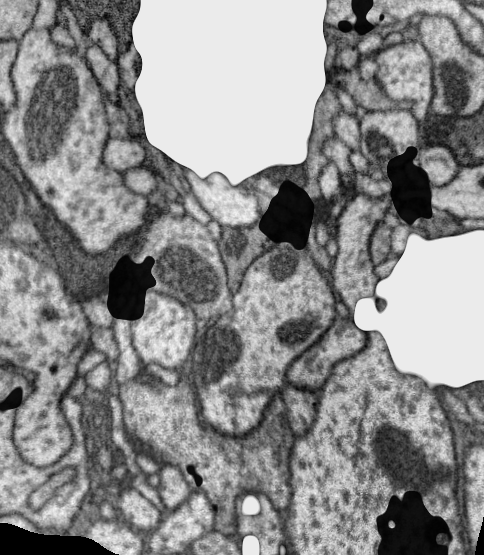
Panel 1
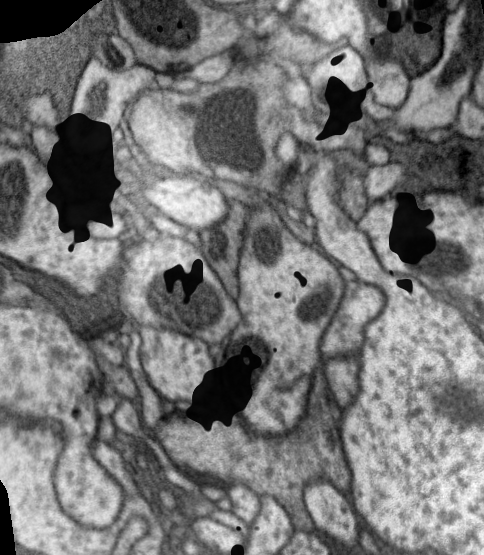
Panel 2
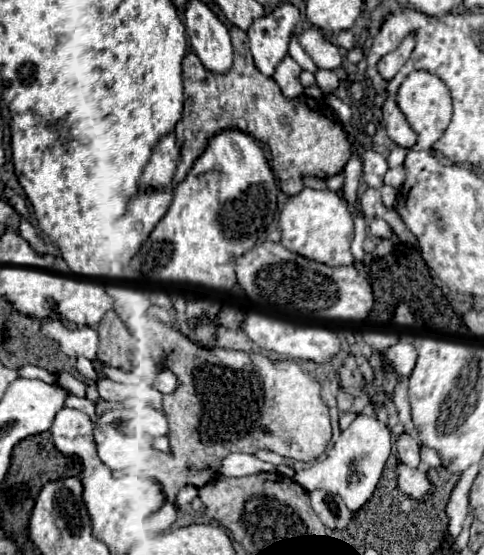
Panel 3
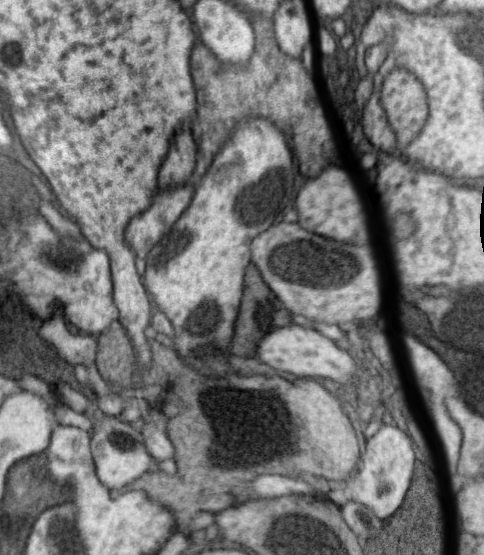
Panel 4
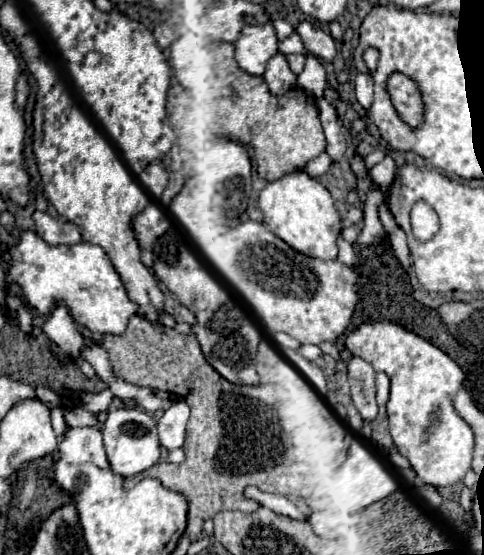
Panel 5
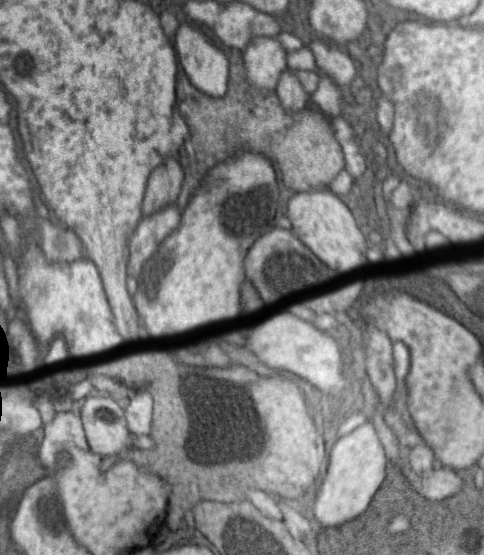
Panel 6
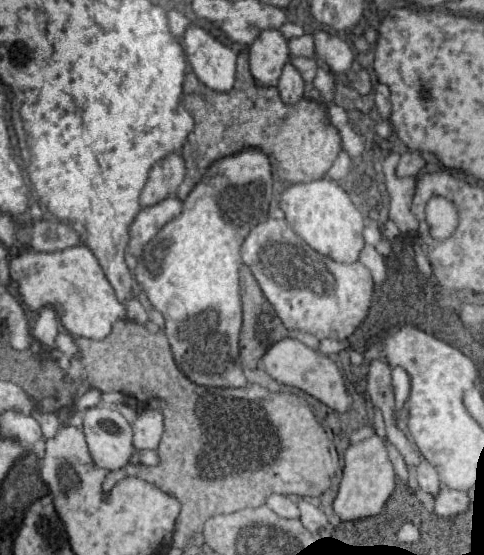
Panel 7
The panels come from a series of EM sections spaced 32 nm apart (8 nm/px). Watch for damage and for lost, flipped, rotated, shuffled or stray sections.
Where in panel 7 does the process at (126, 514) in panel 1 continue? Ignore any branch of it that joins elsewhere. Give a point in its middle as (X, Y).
(338, 55)

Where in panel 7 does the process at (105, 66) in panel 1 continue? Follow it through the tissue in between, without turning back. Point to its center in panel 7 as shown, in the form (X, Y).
(428, 479)

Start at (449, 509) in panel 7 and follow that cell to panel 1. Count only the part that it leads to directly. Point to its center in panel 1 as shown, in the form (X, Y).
(98, 33)

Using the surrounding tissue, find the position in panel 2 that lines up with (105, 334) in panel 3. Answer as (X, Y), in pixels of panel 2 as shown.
(359, 197)

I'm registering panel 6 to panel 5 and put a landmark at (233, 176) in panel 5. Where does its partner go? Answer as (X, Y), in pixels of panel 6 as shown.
(261, 182)

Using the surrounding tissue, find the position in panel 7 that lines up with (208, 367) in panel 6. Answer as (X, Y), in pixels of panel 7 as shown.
(225, 386)

